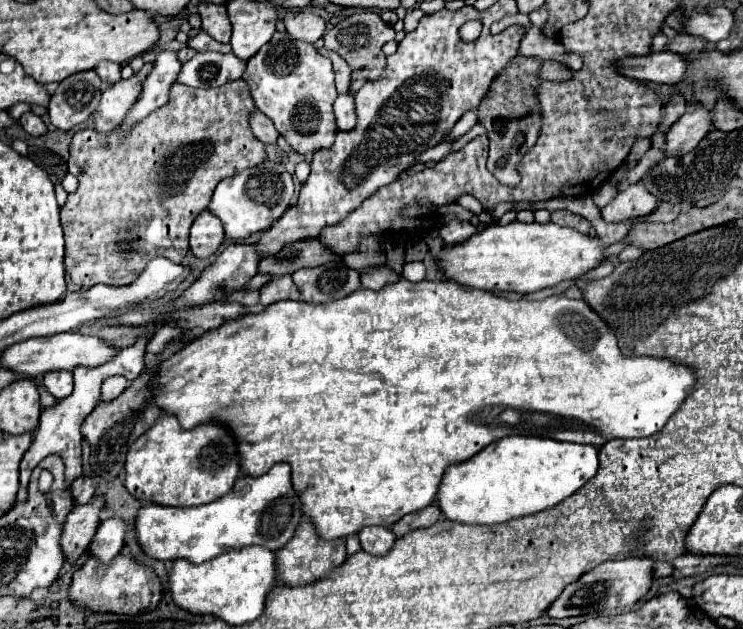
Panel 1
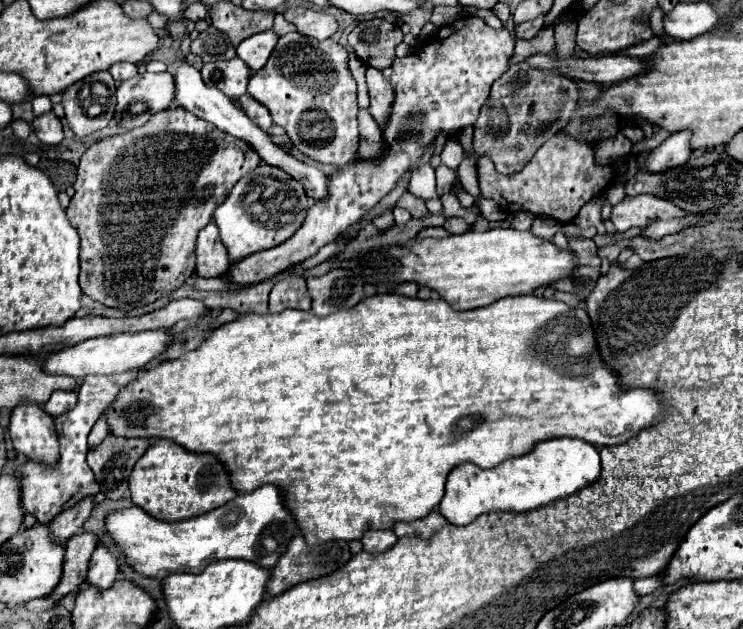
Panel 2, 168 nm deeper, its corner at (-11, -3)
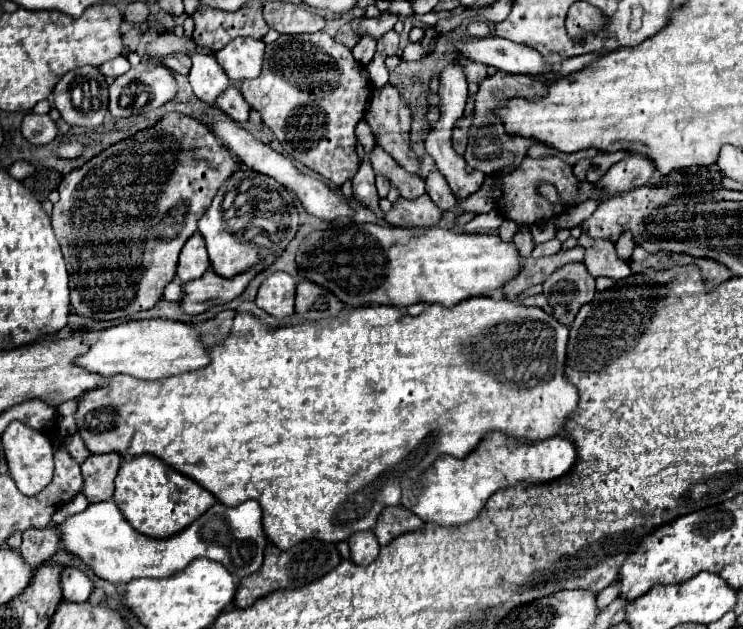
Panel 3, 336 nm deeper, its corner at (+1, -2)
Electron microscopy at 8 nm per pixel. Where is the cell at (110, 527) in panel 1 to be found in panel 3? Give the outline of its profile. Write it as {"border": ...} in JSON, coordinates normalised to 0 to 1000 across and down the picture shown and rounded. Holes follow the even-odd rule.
{"border":[[[89,900],[83,906],[83,941],[86,941],[89,954],[113,957],[113,954],[118,954],[124,938],[127,938],[127,928],[110,906],[105,906],[100,900]]]}

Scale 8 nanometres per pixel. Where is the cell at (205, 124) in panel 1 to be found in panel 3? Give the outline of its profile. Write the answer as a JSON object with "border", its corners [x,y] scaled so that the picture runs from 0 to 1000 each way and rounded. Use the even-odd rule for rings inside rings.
{"border":[[[229,178],[229,181],[221,181],[218,191],[213,191],[205,203],[188,207],[178,219],[170,219],[170,223],[162,223],[162,226],[145,232],[143,238],[137,238],[135,245],[121,251],[116,261],[110,261],[108,267],[100,267],[94,277],[89,277],[83,283],[81,296],[78,296],[81,318],[73,324],[73,337],[70,337],[67,347],[70,347],[70,359],[73,359],[73,369],[75,369],[75,378],[83,391],[83,404],[86,404],[89,426],[92,426],[92,436],[94,436],[94,483],[97,483],[97,493],[102,499],[118,502],[124,509],[159,509],[159,506],[175,506],[178,499],[183,499],[188,493],[205,490],[218,474],[218,464],[221,464],[223,452],[231,448],[231,442],[237,439],[240,404],[242,404],[248,385],[266,366],[266,350],[275,340],[275,334],[283,328],[285,312],[312,280],[312,273],[318,267],[320,267],[320,258],[318,258],[315,245],[285,210],[277,210],[275,216],[266,216],[261,188],[256,188],[250,181]]]}

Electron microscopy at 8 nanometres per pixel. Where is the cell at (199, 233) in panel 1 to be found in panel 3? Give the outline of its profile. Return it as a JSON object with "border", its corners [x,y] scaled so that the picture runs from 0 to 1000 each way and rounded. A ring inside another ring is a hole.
{"border":[[[264,369],[256,375],[256,382],[248,388],[242,401],[242,417],[240,417],[240,439],[245,448],[256,448],[269,442],[277,429],[283,426],[283,413],[277,404],[275,378]]]}

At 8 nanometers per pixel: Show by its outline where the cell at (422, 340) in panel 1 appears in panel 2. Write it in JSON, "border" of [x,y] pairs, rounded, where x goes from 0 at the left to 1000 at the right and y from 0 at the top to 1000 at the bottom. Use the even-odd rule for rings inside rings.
{"border":[[[520,466],[520,469],[506,469],[506,472],[493,472],[490,479],[485,479],[479,488],[474,491],[463,491],[463,494],[452,494],[441,504],[425,504],[420,494],[401,494],[401,491],[385,491],[380,498],[358,498],[358,501],[328,501],[326,507],[318,507],[312,514],[301,514],[296,517],[293,523],[288,523],[283,529],[283,536],[264,555],[264,558],[256,558],[256,561],[248,561],[242,564],[240,571],[234,574],[218,574],[197,590],[186,590],[183,603],[178,609],[172,609],[170,615],[162,618],[162,628],[156,628],[156,634],[151,638],[151,644],[143,647],[140,660],[143,660],[143,672],[145,672],[145,685],[151,692],[162,692],[162,695],[191,695],[191,698],[202,698],[202,695],[210,695],[210,698],[229,698],[234,704],[240,704],[242,711],[248,711],[250,717],[256,720],[283,720],[288,723],[291,730],[296,730],[296,736],[301,736],[301,746],[307,749],[310,755],[310,768],[312,774],[320,781],[320,784],[339,784],[342,777],[353,774],[355,768],[363,768],[369,774],[377,777],[380,790],[382,790],[382,803],[385,809],[401,825],[401,838],[412,857],[415,866],[431,866],[436,860],[450,860],[450,857],[463,857],[463,860],[476,860],[476,857],[487,857],[490,844],[495,841],[528,841],[530,831],[536,828],[560,828],[571,819],[576,819],[579,812],[584,812],[598,787],[598,768],[600,768],[600,758],[606,752],[608,742],[624,736],[624,733],[633,733],[649,746],[659,746],[659,742],[668,742],[670,736],[676,736],[678,730],[684,727],[700,727],[705,723],[708,717],[716,717],[716,711],[727,701],[738,701],[738,698],[754,698],[754,695],[775,695],[775,698],[783,698],[783,701],[791,701],[802,711],[813,711],[813,707],[832,707],[832,704],[840,704],[845,701],[848,695],[853,695],[861,682],[872,679],[875,672],[880,672],[888,657],[894,653],[894,641],[880,628],[880,622],[872,622],[872,618],[848,618],[843,625],[837,625],[834,612],[832,612],[832,596],[818,587],[808,564],[805,564],[805,555],[802,555],[802,539],[799,539],[799,526],[797,526],[797,517],[794,517],[794,504],[786,491],[770,491],[764,488],[762,482],[756,479],[748,479],[748,475],[732,475],[732,472],[719,472],[719,469],[700,469],[700,472],[678,472],[662,485],[654,485],[654,488],[643,488],[643,491],[633,491],[633,494],[611,494],[600,479],[595,475],[587,475],[587,479],[568,479],[568,475],[552,475],[552,472],[544,472],[544,469],[533,469],[533,466]]]}

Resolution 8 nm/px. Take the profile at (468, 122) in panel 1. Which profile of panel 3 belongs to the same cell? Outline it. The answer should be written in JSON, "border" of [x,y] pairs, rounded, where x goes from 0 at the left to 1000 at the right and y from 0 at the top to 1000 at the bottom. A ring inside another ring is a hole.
{"border":[[[590,267],[579,270],[576,283],[573,283],[573,305],[579,308],[581,321],[592,331],[592,334],[608,334],[616,321],[614,308],[606,302],[600,283],[595,280],[595,273]]]}

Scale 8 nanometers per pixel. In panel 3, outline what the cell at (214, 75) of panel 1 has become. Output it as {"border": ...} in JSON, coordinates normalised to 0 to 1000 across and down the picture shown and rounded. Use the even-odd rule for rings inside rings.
{"border":[[[256,86],[258,108],[253,118],[261,149],[275,162],[291,162],[291,156],[312,134],[288,89]]]}

